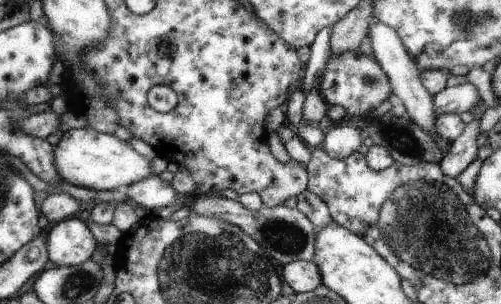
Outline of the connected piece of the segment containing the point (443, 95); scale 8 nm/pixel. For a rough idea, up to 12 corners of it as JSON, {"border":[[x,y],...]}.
{"border":[[474,85],[446,87],[433,96],[433,115],[470,111],[482,101]]}

